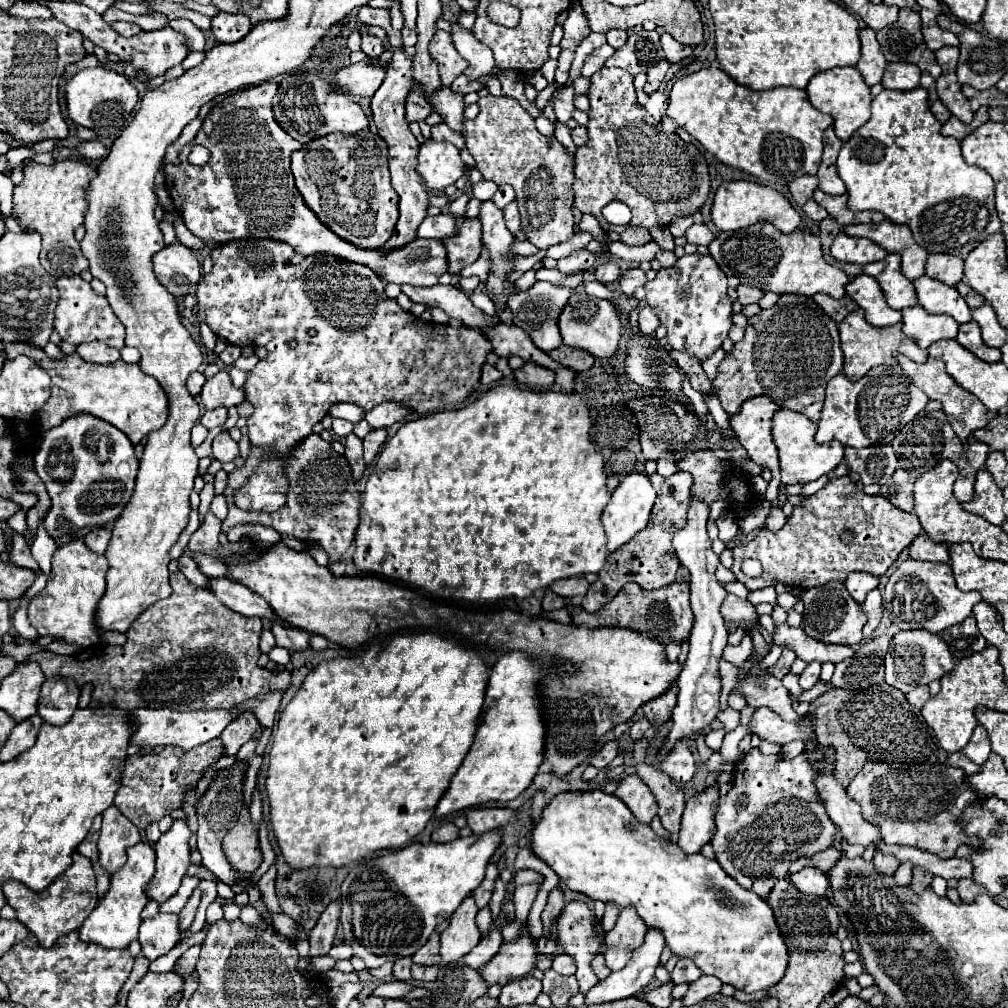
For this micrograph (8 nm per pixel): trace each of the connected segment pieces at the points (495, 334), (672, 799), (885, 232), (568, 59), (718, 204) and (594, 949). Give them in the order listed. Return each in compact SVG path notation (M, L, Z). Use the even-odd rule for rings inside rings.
M500 323L498 327L488 327L488 329L482 329L482 333L492 341L492 347L494 347L494 353L500 355L500 357L512 357L512 355L518 355L522 357L524 361L530 361L530 363L538 363L540 367L546 367L550 371L562 371L562 369L568 369L568 367L562 367L560 363L554 363L544 351L540 351L532 341L530 337L516 325L508 327L504 323Z
M648 739L634 741L634 769L652 789L652 793L660 805L658 817L660 817L664 829L668 829L672 835L678 835L680 817L682 817L682 811L686 805L684 791L678 785L674 785L674 781L666 773L648 765L646 755L648 755Z
M886 219L878 225L846 225L844 233L850 237L866 237L888 253L898 253L902 257L902 273L910 281L924 275L928 253L914 241L912 231L906 225L896 225Z
M576 1L570 9L568 9L568 19L564 23L564 37L560 41L560 47L562 47L562 53L558 57L558 67L556 67L556 85L558 87L564 87L566 81L568 81L568 71L570 71L570 65L572 65L572 59L574 59L574 51L578 47L578 43L590 33L590 27L588 27L588 21L586 21L586 15L580 7L580 3Z
M724 181L714 195L712 221L718 231L736 231L754 223L770 221L776 223L782 233L792 233L800 225L800 213L790 205L790 201L782 193L774 191L772 187L758 185L752 181Z
M570 901L566 903L556 925L558 925L556 941L564 949L564 953L576 959L578 963L576 975L580 977L578 979L580 991L588 993L598 983L598 977L594 975L590 963L604 945L604 937L598 933L600 923L584 901Z

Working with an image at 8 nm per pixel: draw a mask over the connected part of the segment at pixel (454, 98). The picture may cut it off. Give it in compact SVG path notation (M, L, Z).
M414 83L414 87L410 91L418 91L418 95L424 95L432 107L442 115L444 123L454 129L454 131L462 131L462 123L464 123L464 95L452 91L452 87L442 85L438 91L432 91L430 95L426 95L426 91L422 91L422 87L418 87L418 83Z

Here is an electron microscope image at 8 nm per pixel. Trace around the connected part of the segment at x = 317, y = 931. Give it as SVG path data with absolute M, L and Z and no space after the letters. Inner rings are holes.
M336 899L334 903L330 903L330 907L326 907L326 911L320 915L316 927L308 933L312 957L326 955L330 951L334 937L336 937L338 921L340 921L340 901Z

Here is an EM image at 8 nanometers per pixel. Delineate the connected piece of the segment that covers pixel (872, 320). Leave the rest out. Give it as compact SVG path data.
M862 273L862 275L854 277L846 285L846 295L850 295L864 309L866 321L874 327L896 325L902 319L900 311L888 307L878 281L874 281L870 275Z

